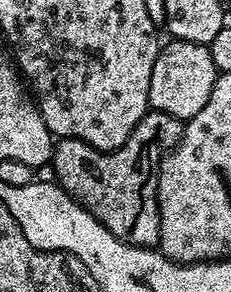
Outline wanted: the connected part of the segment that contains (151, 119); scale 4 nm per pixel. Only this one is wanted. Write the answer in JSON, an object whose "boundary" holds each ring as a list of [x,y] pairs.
{"boundary":[[[154,110],[145,114],[138,121],[136,128],[128,136],[128,140],[118,150],[107,152],[98,150],[78,138],[58,138],[52,146],[52,167],[54,166],[55,174],[53,177],[56,179],[57,185],[61,186],[114,238],[118,238],[122,232],[126,232],[134,224],[134,218],[138,216],[136,218],[138,232],[136,232],[134,240],[146,240],[146,248],[148,248],[148,240],[158,238],[158,171],[162,169],[162,159],[178,145],[182,128],[183,123],[179,119]]]}

